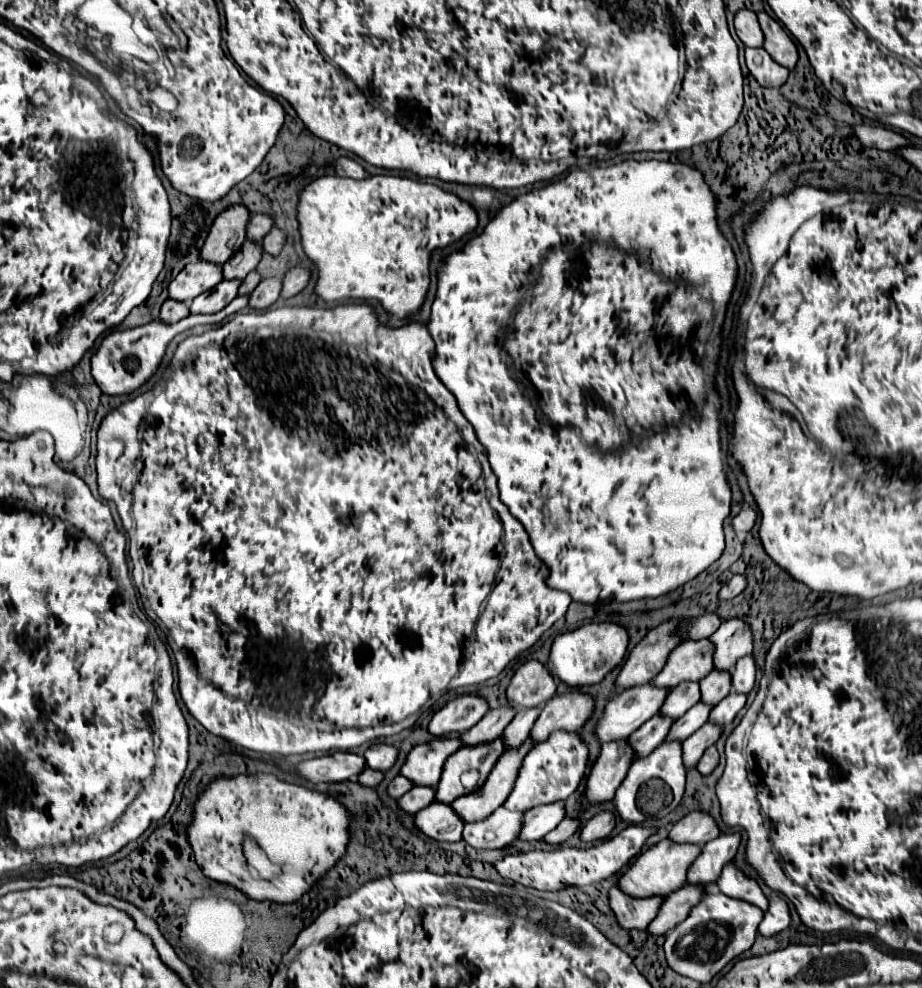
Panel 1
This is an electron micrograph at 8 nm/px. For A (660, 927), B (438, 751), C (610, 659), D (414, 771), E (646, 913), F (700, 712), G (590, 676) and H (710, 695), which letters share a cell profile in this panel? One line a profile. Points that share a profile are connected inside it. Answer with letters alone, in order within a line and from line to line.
A
B D
C G
E
F
H

